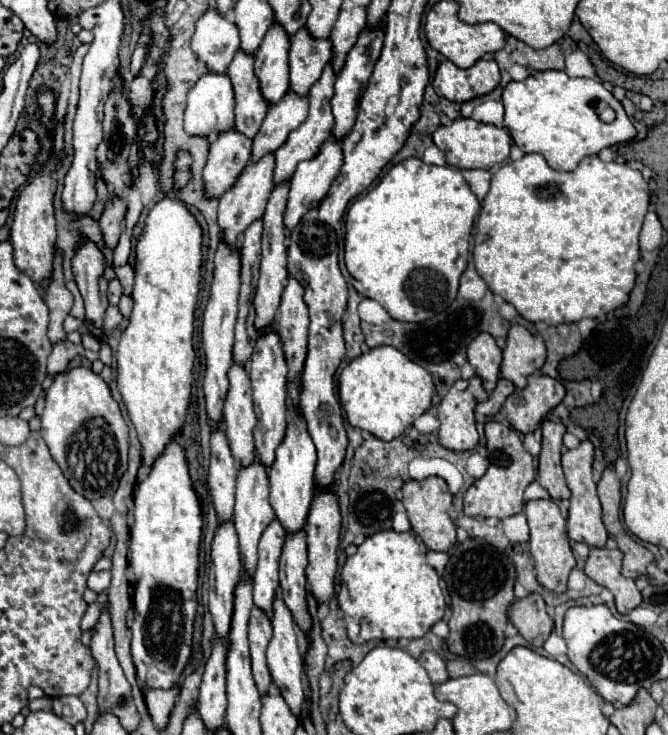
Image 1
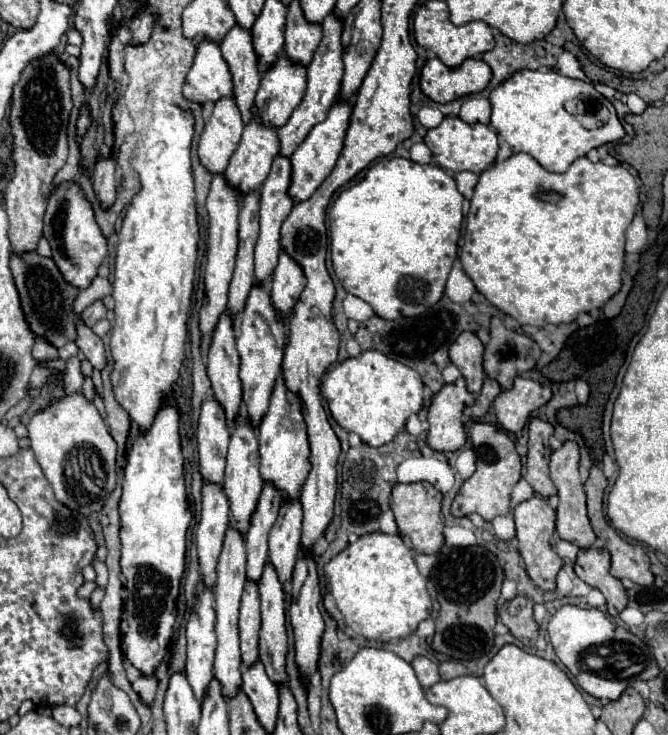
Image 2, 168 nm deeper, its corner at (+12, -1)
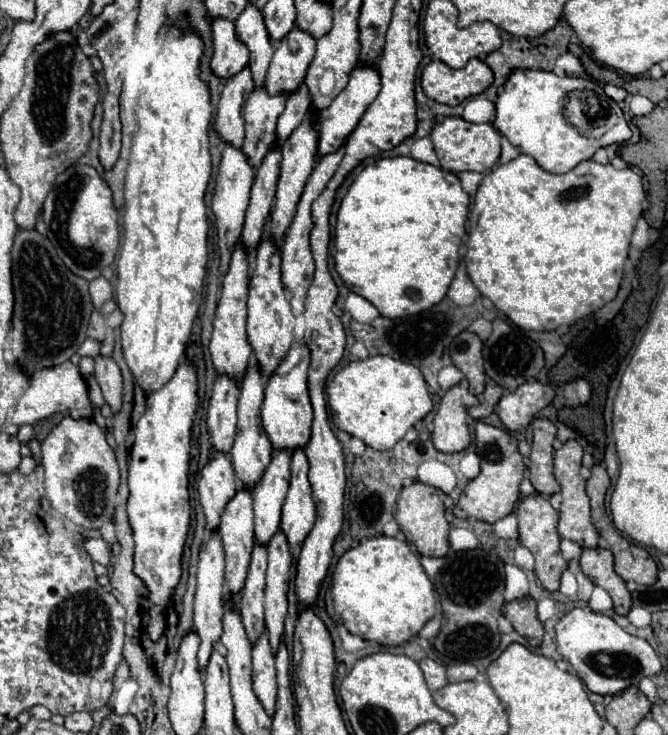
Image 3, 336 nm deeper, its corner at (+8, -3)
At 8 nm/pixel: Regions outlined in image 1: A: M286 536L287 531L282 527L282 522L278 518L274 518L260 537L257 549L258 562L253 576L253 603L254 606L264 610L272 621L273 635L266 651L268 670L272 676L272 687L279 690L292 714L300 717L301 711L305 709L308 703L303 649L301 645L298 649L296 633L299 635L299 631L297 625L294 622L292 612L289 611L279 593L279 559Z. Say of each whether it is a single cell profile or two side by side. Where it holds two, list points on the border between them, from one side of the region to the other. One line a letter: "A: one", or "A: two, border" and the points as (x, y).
A: two, border (278, 593), (271, 602), (271, 618)

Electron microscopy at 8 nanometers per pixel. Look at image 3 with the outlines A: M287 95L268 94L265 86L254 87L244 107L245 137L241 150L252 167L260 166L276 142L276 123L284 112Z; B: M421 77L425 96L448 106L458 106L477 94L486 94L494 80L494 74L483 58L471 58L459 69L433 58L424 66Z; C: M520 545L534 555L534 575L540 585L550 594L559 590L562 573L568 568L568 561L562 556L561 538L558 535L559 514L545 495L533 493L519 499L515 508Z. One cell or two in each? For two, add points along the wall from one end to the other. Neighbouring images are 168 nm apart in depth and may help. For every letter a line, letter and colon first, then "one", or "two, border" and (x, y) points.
A: one
B: one
C: one

